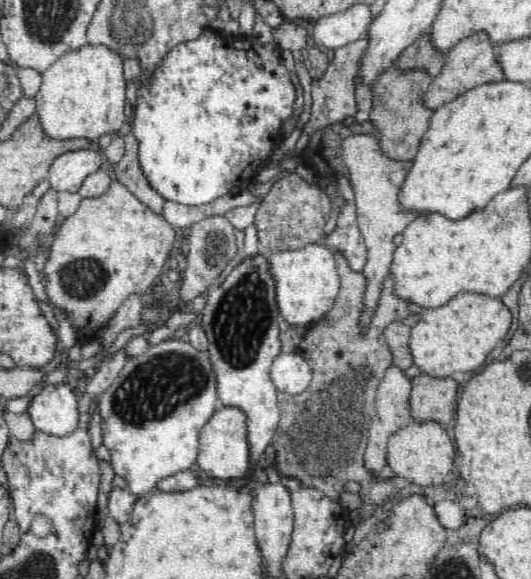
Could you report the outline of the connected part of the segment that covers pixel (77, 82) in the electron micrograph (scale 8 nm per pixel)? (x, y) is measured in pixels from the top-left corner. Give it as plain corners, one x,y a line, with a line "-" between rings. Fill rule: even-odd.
90,45
63,53
54,64
41,73
42,82
35,99
35,113
40,120
43,132
52,139
88,139
97,140
105,133
118,131
125,121
126,83
123,74
125,59
117,51
105,45

